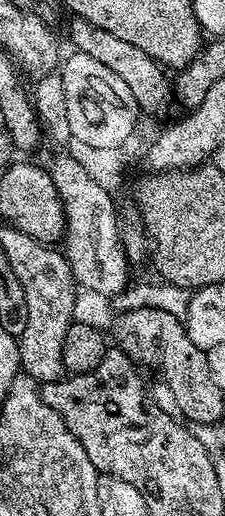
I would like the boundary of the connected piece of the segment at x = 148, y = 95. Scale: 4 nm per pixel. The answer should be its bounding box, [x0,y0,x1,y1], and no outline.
[68,16,174,116]

